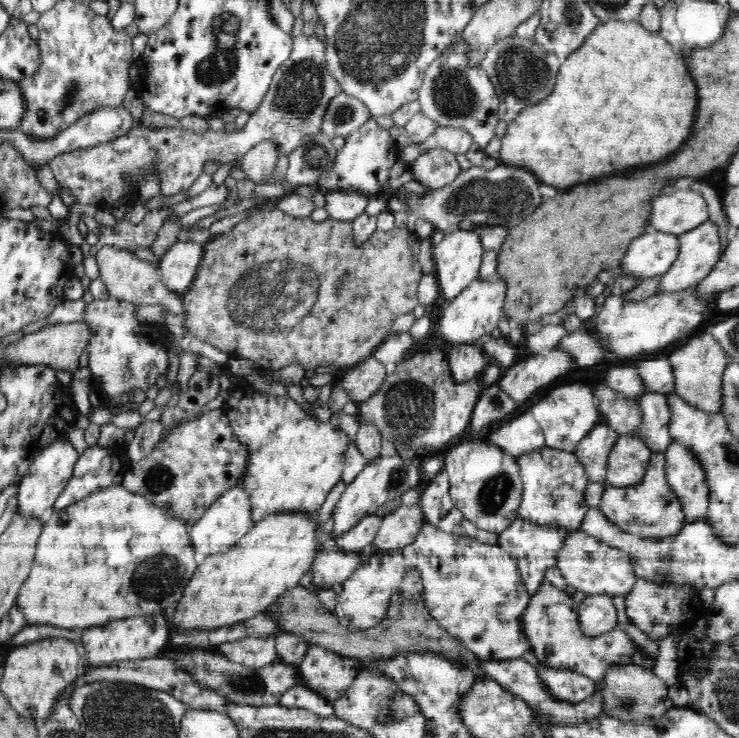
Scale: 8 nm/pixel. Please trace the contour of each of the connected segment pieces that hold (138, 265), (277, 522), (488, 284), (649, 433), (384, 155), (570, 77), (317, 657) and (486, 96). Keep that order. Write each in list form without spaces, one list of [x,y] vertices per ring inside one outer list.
[[[99,245],[95,258],[99,266],[99,276],[105,283],[110,297],[136,304],[159,304],[181,318],[183,313],[181,294],[171,291],[164,284],[157,263],[140,260],[132,253],[110,245]]]
[[[285,512],[285,514],[269,515],[266,519],[262,519],[261,522],[254,523],[253,528],[242,538],[239,538],[238,542],[228,550],[221,550],[221,552],[217,552],[216,554],[201,557],[195,573],[191,576],[191,580],[188,581],[186,588],[183,590],[182,598],[176,603],[174,614],[172,614],[172,616],[167,616],[169,621],[170,618],[172,618],[172,624],[170,624],[171,630],[173,630],[173,626],[177,626],[183,634],[190,632],[190,630],[196,630],[196,628],[199,628],[199,630],[216,630],[216,628],[230,626],[230,624],[236,624],[248,618],[254,618],[258,613],[266,612],[281,594],[286,593],[288,589],[298,585],[304,573],[310,570],[315,556],[318,554],[318,547],[316,547],[317,530],[318,525],[316,525],[316,516],[314,515],[306,516],[304,512]]]
[[[499,275],[493,278],[478,278],[470,283],[453,298],[451,302],[440,312],[440,318],[436,320],[436,334],[453,345],[475,345],[480,336],[490,334],[496,328],[503,316],[503,304],[507,293],[507,282]]]
[[[646,392],[636,399],[641,410],[640,426],[636,428],[637,438],[653,453],[665,453],[672,441],[668,430],[670,411],[664,394]]]
[[[370,118],[345,138],[342,148],[334,151],[336,157],[332,172],[326,176],[320,176],[316,185],[324,193],[344,190],[377,196],[386,186],[390,170],[396,162],[400,161],[398,148],[399,145],[390,137],[388,129],[382,128],[373,118]]]
[[[605,20],[578,50],[562,61],[552,94],[524,107],[507,124],[498,160],[534,172],[548,186],[568,188],[628,168],[664,162],[688,140],[694,114],[696,84],[688,74],[686,62],[678,60],[676,51],[660,32],[646,31],[638,21]]]
[[[309,645],[307,656],[298,666],[303,682],[310,684],[317,693],[328,701],[342,698],[361,664],[320,645]]]
[[[466,42],[450,44],[434,62],[431,62],[425,70],[418,103],[420,104],[420,112],[436,122],[438,127],[453,126],[466,129],[472,135],[473,144],[483,150],[495,136],[494,130],[496,130],[496,124],[499,121],[497,112],[502,109],[502,100],[497,97],[495,88],[481,65],[469,65],[468,54],[469,46]]]

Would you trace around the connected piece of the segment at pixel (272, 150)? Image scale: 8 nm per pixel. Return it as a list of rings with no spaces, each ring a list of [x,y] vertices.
[[[264,140],[250,148],[241,159],[241,168],[246,177],[255,184],[265,184],[264,180],[273,174],[278,162],[277,146],[269,140]]]

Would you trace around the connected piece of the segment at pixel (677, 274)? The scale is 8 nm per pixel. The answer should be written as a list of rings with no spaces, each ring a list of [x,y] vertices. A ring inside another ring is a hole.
[[[710,219],[706,220],[704,224],[700,224],[700,226],[696,226],[696,228],[688,230],[688,232],[684,232],[677,237],[679,240],[678,258],[661,275],[658,290],[660,293],[665,291],[672,292],[672,290],[686,290],[688,287],[696,286],[714,268],[722,252],[718,227]]]

